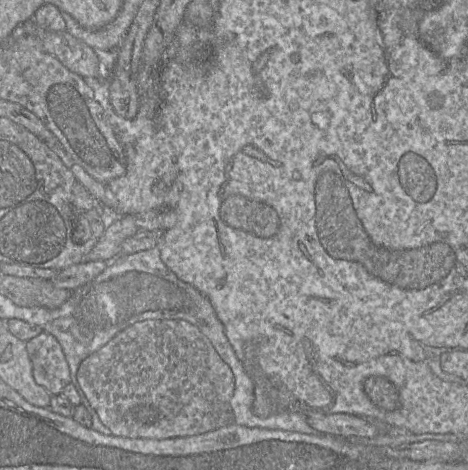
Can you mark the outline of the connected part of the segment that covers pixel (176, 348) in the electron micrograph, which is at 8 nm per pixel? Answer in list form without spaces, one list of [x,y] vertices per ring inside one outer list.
[[[151,319],[125,328],[80,363],[77,379],[100,420],[115,436],[149,439],[186,437],[234,423],[231,407],[235,388],[233,371],[209,339],[185,320]]]

